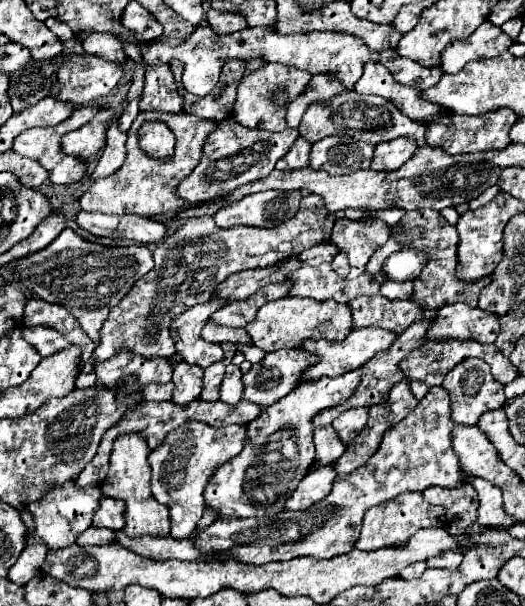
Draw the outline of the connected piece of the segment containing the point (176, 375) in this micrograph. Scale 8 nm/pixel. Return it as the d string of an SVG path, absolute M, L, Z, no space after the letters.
M168 359L172 365L172 383L174 387L174 403L186 405L194 399L198 399L200 389L202 389L202 369L198 365L188 365L188 363L174 363Z

